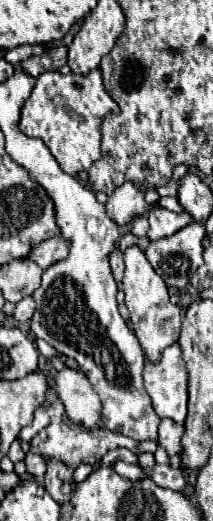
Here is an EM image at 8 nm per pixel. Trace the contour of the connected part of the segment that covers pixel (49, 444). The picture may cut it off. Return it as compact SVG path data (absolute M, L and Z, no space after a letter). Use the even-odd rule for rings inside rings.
M56 400L50 408L48 408L48 414L50 414L50 424L48 428L44 428L42 432L38 432L32 442L30 442L30 450L44 456L44 458L58 458L60 462L64 462L66 466L70 468L78 468L80 464L98 464L102 460L102 456L112 448L118 448L118 446L124 446L136 454L138 452L138 442L128 438L128 436L122 436L122 434L116 434L116 432L108 432L106 428L92 428L92 430L80 430L80 428L74 428L72 422L68 420L66 412L64 412L64 406L60 400Z

